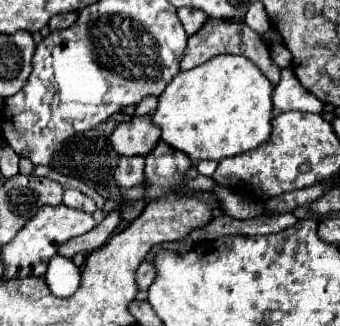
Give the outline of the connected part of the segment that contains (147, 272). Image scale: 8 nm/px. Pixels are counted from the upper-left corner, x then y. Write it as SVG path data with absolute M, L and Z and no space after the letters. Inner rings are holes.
M146 262L146 264L142 264L142 266L138 268L140 296L144 296L144 298L146 298L146 292L148 292L148 288L150 288L150 284L154 282L154 278L156 278L156 268L154 268L154 264L152 264L152 262Z

